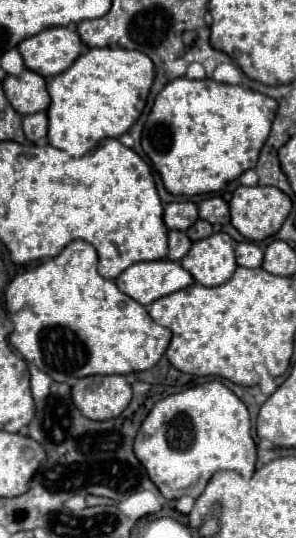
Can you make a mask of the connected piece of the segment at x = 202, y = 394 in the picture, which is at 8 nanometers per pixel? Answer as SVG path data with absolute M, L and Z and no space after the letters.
M207 381L159 401L143 421L133 451L165 499L177 499L183 493L197 499L217 471L235 471L251 479L257 461L247 407L219 381Z

